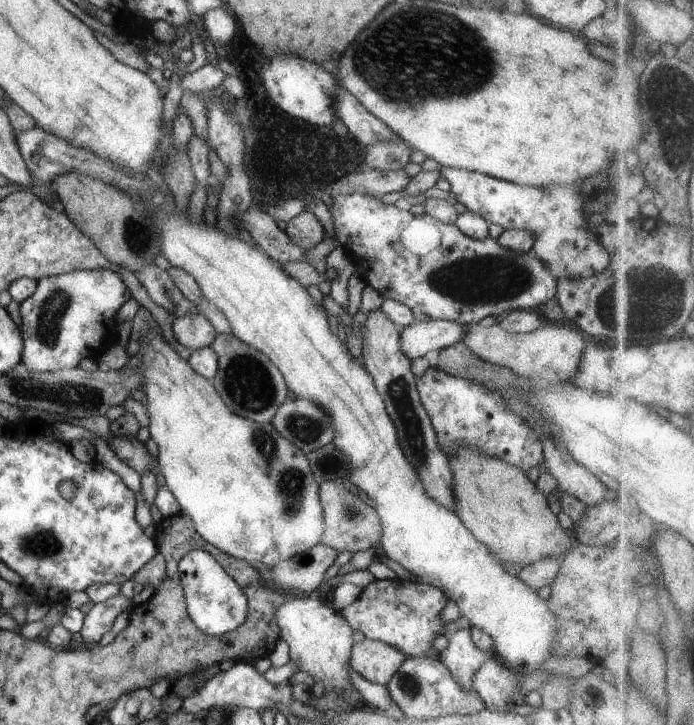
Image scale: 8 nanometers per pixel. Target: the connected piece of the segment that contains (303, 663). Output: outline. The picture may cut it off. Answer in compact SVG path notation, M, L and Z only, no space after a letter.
M317 594L292 597L276 610L274 620L280 628L280 640L290 647L290 663L298 670L310 674L316 683L322 682L326 691L350 686L349 659L354 645L354 631L338 610L326 606Z

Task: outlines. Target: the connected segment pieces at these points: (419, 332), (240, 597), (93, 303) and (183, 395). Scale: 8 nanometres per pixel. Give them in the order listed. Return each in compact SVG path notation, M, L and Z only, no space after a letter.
M441 319L414 322L400 332L400 349L414 361L428 352L442 351L456 342L464 342L468 327Z
M195 549L178 562L179 580L186 598L187 612L195 626L208 635L224 635L236 630L248 615L242 588L226 572L226 567L207 551Z
M80 270L38 280L34 294L19 304L22 316L19 327L22 336L21 363L33 372L51 372L78 367L84 358L99 358L103 351L117 343L116 314L131 298L128 286L112 270Z
M159 327L148 330L146 334L142 334L140 338L140 366L142 366L142 392L146 396L146 404L144 407L147 409L150 424L148 428L150 430L151 439L158 446L158 468L160 474L164 477L166 487L172 492L176 502L181 508L181 512L190 516L194 529L197 535L203 540L206 540L211 546L218 548L220 552L228 554L233 558L245 561L245 562L258 562L258 564L266 564L266 566L274 566L278 562L289 560L294 556L302 555L307 551L310 551L316 544L320 543L322 534L324 534L324 512L319 500L319 483L314 480L314 474L308 466L308 458L294 446L285 440L272 426L271 423L256 423L252 420L244 419L237 416L234 412L230 411L230 408L226 407L226 404L222 401L218 390L214 388L214 384L209 379L199 376L192 366L186 360L182 359L176 350L166 342L162 336L162 331Z

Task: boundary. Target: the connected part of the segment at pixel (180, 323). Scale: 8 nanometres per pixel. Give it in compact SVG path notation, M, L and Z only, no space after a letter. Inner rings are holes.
M201 313L173 318L172 322L174 338L192 352L211 347L216 339L214 326Z

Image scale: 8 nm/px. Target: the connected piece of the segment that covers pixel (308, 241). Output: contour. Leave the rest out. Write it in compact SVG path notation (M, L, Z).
M303 211L294 216L286 224L286 234L294 244L302 246L306 251L317 246L326 239L326 230L320 220L309 211Z

